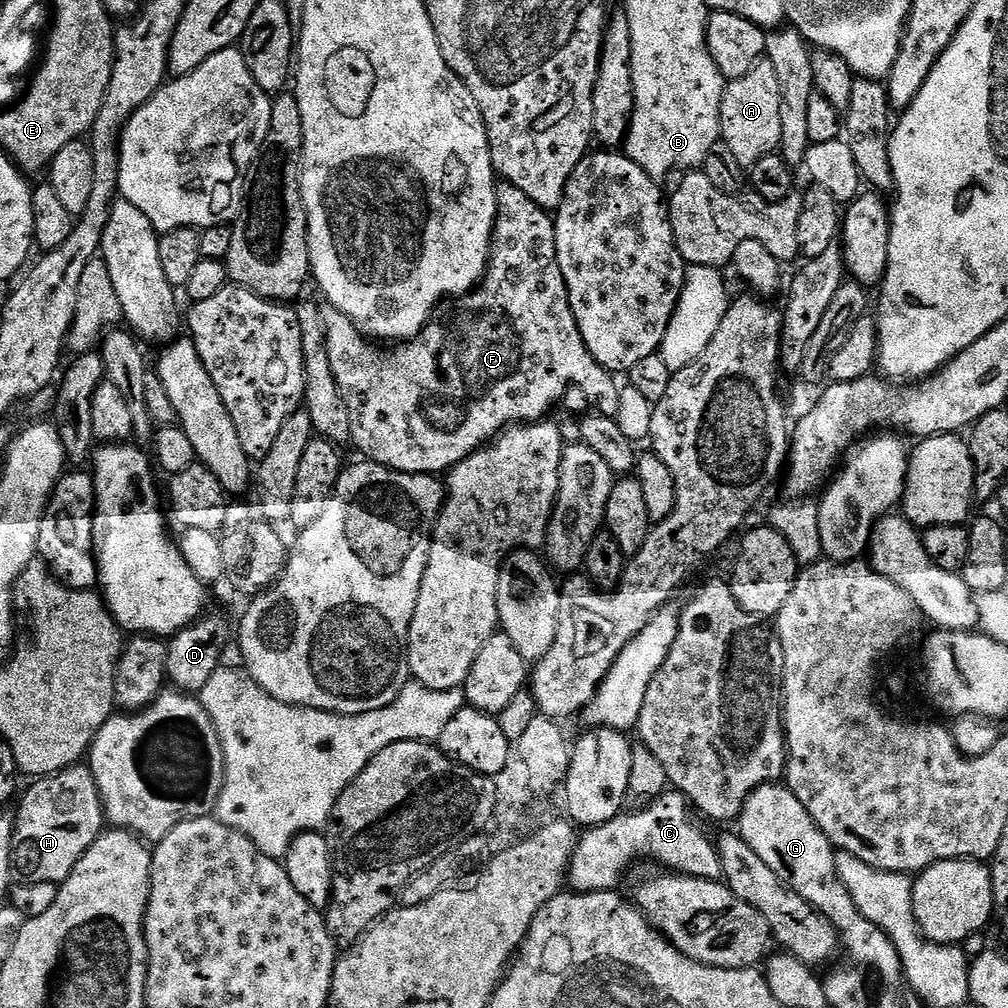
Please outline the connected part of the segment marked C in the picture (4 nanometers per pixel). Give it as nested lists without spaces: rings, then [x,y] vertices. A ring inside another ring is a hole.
[[[666,791],[647,806],[632,811],[636,812],[628,810],[610,822],[591,825],[585,831],[588,833],[585,836],[583,833],[577,839],[576,853],[570,869],[570,884],[573,889],[580,892],[615,889],[616,883],[623,878],[624,871],[639,856],[653,856],[668,864],[664,866],[669,869],[679,870],[690,876],[701,876],[704,880],[721,877],[719,847],[696,821],[697,813],[690,807],[690,801],[683,792]]]

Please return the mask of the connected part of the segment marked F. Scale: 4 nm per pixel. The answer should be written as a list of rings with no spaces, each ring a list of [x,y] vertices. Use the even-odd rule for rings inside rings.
[[[504,182],[496,189],[496,215],[496,230],[492,234],[492,254],[488,262],[488,270],[475,289],[459,301],[460,313],[457,316],[444,316],[441,320],[433,318],[428,321],[419,336],[411,342],[400,342],[395,346],[381,346],[379,343],[369,342],[362,335],[361,329],[343,314],[337,315],[335,317],[337,320],[327,321],[330,366],[334,366],[336,381],[340,391],[344,394],[348,410],[352,413],[354,440],[360,443],[361,450],[368,455],[365,457],[371,458],[375,463],[387,464],[388,467],[397,468],[400,472],[447,473],[455,464],[467,458],[471,452],[477,451],[481,446],[487,445],[489,441],[499,436],[505,428],[521,422],[545,419],[549,415],[548,411],[555,404],[557,406],[563,401],[568,388],[580,380],[579,376],[594,368],[592,354],[574,318],[574,310],[570,306],[568,297],[568,287],[562,278],[562,270],[556,253],[556,221],[550,215],[549,209],[540,207],[518,186]]]

